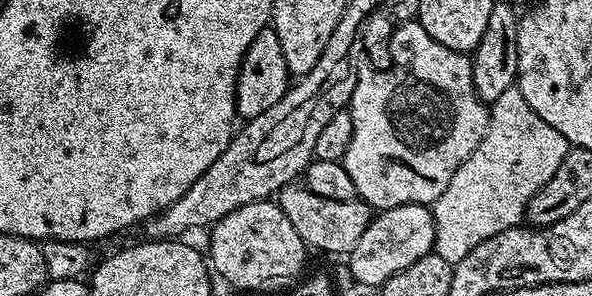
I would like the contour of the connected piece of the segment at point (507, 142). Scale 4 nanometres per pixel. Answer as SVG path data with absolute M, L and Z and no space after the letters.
M518 87L504 91L496 101L490 102L489 108L491 122L481 143L477 143L473 155L453 171L449 187L441 191L453 205L451 211L463 211L465 227L471 227L471 241L479 245L485 243L485 239L493 239L493 235L501 235L501 231L516 228L524 220L529 199L553 179L553 171L561 167L561 159L565 159L569 148L561 131L549 127L549 123L525 103L525 95L521 95Z

